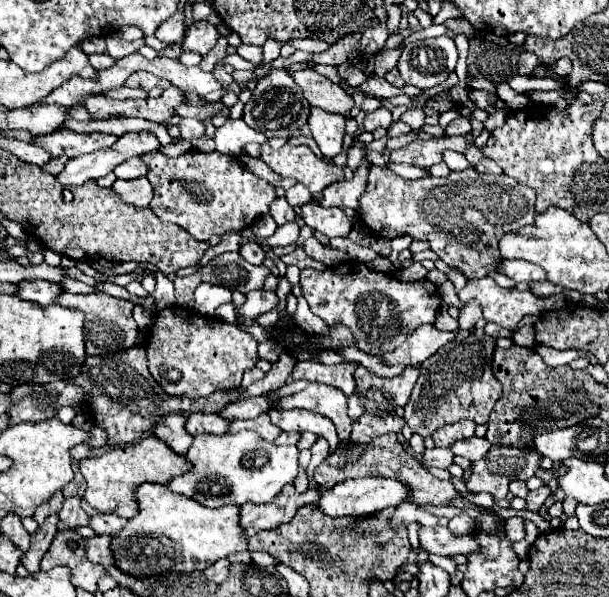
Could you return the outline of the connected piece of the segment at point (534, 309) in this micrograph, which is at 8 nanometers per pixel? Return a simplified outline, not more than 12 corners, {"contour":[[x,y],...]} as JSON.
{"contour":[[491,277],[469,279],[461,303],[479,301],[483,319],[513,331],[525,315],[566,306],[565,296],[539,299],[503,289]]}

